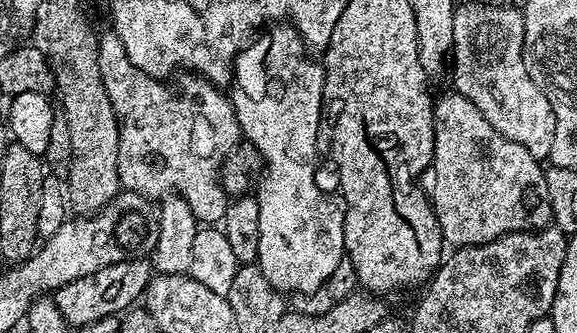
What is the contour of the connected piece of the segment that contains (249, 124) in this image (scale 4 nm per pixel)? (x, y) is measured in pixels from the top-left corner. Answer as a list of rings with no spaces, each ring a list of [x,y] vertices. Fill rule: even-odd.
[[[275,25],[278,26],[271,31],[270,37],[259,36],[251,40],[239,53],[236,65],[238,93],[231,92],[229,99],[243,138],[254,144],[264,162],[256,185],[260,207],[256,264],[264,271],[264,279],[268,279],[279,293],[293,295],[323,288],[340,259],[345,257],[346,210],[318,186],[314,178],[314,161],[310,158],[318,153],[320,130],[324,125],[322,96],[326,70],[323,62],[309,57],[308,46],[293,25]]]

